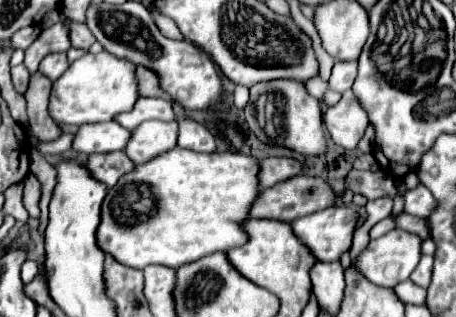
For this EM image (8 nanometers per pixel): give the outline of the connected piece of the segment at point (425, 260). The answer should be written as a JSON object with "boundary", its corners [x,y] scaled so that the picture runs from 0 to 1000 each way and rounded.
{"boundary":[[[925,804],[921,826],[899,880],[914,899],[936,909],[943,899],[950,855],[952,814],[943,804]]]}

